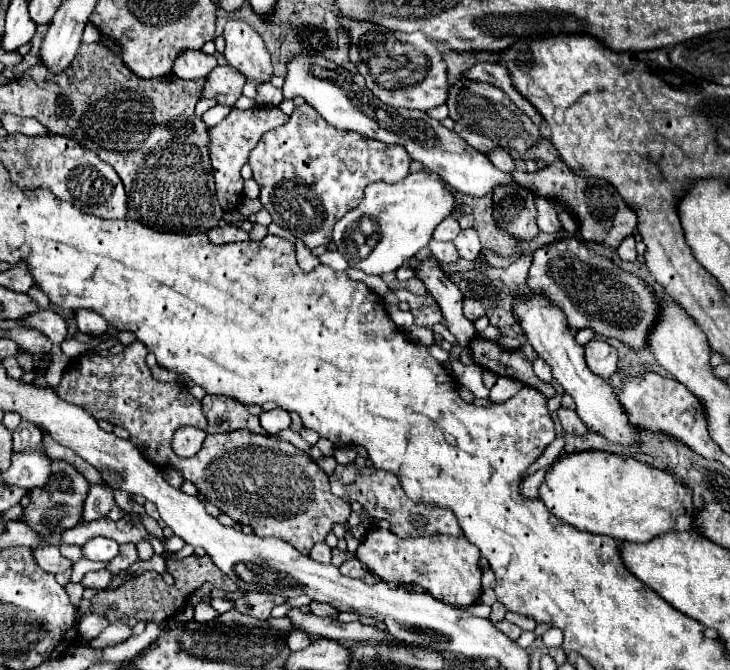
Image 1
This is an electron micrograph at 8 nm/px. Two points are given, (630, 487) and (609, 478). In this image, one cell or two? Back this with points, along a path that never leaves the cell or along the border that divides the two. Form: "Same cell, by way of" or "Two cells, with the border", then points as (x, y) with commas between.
Same cell, by way of (619, 485)

